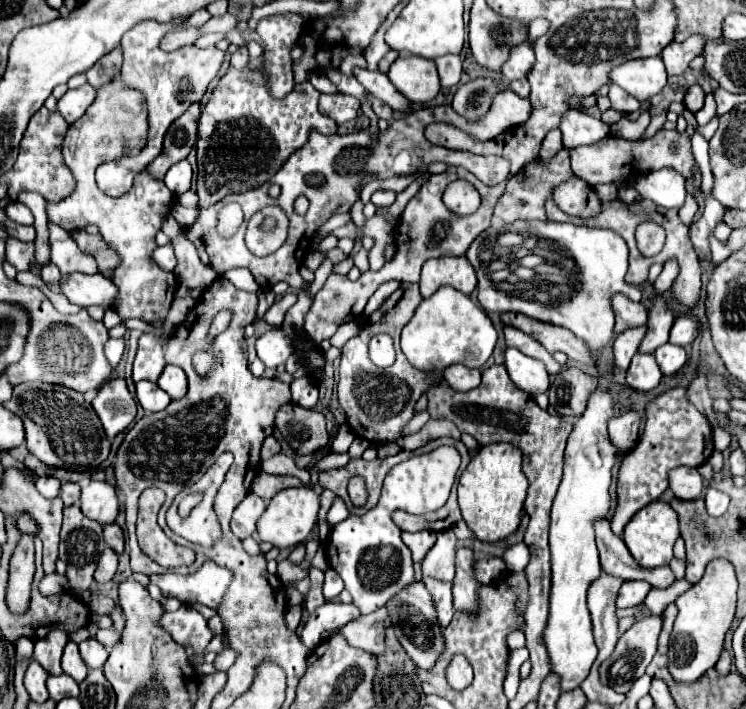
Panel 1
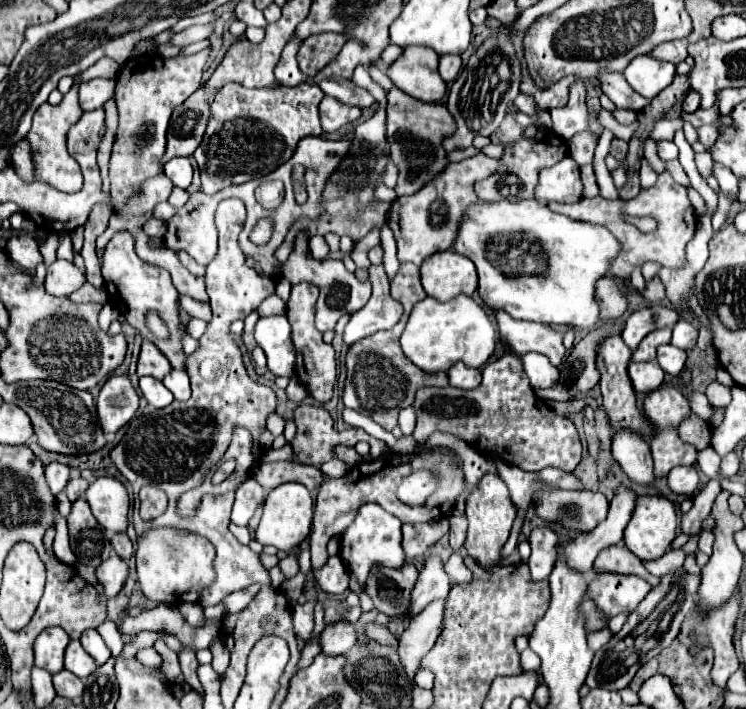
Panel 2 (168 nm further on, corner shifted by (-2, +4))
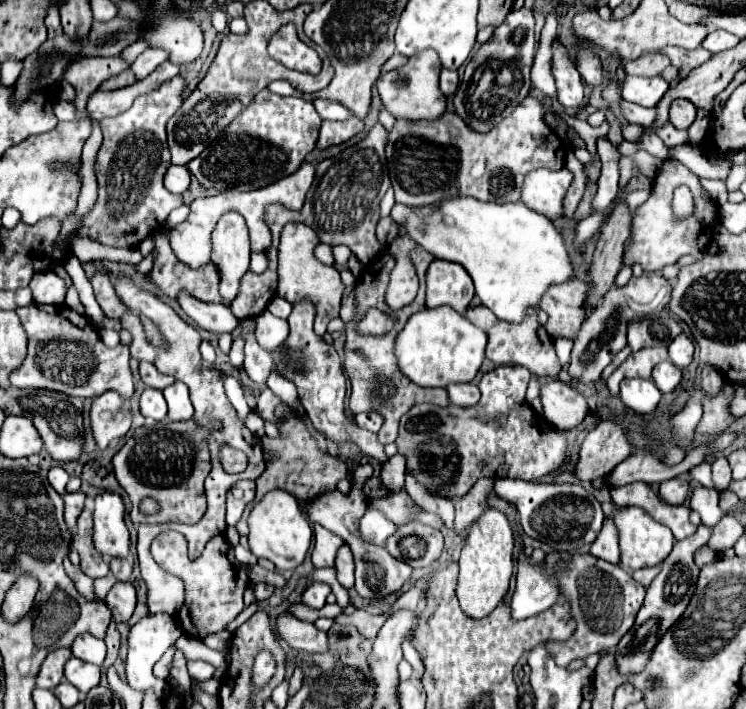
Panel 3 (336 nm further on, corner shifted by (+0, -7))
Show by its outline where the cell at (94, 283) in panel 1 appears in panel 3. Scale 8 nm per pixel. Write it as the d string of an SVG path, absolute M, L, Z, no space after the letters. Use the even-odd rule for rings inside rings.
M43 269L37 275L33 275L29 283L33 291L33 299L37 303L47 303L47 305L63 305L67 287L65 281L51 269Z

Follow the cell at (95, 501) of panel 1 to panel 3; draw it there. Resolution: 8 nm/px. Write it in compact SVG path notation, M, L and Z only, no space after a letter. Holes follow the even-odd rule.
M101 491L95 497L93 541L97 551L105 557L127 557L129 553L129 531L123 515L125 505L119 493Z

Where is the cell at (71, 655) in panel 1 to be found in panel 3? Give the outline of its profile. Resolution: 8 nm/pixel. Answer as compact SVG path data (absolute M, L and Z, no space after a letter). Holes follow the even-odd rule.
M71 657L65 663L65 679L71 685L75 685L81 693L87 693L91 687L99 685L99 673L101 673L101 667L85 663L77 657Z

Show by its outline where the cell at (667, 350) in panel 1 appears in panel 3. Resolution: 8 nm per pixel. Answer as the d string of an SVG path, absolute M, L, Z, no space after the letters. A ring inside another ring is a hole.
M663 361L653 369L653 381L661 393L671 393L681 381L681 369L671 361Z

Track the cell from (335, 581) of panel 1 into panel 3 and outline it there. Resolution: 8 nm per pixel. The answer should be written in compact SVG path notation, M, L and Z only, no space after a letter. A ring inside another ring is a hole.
M311 583L303 593L303 603L311 609L321 609L325 605L327 595L331 593L331 587L325 583Z

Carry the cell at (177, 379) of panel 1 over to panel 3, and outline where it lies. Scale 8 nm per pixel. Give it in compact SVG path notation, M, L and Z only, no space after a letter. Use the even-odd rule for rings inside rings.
M175 381L173 385L163 389L163 397L169 405L169 413L167 417L171 421L185 421L189 417L193 417L193 405L189 399L189 389L185 383Z

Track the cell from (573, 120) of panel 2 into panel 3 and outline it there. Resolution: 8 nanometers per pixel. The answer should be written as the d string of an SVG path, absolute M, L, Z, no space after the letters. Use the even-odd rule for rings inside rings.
M553 43L553 75L557 77L557 99L563 107L573 109L583 103L583 83L575 65L567 57L567 49Z

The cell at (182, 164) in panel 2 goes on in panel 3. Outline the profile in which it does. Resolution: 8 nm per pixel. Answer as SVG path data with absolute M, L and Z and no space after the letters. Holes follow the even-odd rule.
M171 165L165 173L165 187L167 187L167 191L173 191L175 195L183 195L189 189L189 171L187 171L187 167Z

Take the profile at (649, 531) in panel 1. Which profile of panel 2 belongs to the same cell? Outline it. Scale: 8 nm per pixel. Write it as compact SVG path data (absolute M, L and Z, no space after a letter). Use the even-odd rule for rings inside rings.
M639 496L635 500L635 512L631 514L631 520L623 534L625 546L641 560L655 560L667 552L675 536L677 536L675 506L663 496Z

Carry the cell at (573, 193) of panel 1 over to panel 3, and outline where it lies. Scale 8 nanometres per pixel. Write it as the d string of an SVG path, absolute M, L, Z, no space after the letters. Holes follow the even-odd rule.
M537 169L531 171L525 177L521 201L543 215L547 215L551 221L563 217L563 199L567 189L571 187L573 173L569 169L549 171L549 169Z

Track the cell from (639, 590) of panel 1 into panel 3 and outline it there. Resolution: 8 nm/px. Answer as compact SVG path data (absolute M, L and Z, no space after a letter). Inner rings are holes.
M589 553L573 555L573 559L573 571L569 571L561 583L565 583L565 599L571 601L577 631L569 641L549 641L557 647L557 663L561 665L569 665L573 659L585 659L603 649L611 651L633 625L645 597L645 587L639 585L623 567L593 559Z

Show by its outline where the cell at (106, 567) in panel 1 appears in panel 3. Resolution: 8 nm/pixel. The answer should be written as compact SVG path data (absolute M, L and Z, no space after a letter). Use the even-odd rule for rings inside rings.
M117 581L111 587L111 591L107 593L105 603L111 609L113 619L125 623L135 609L135 587L133 587L133 583L131 581Z

